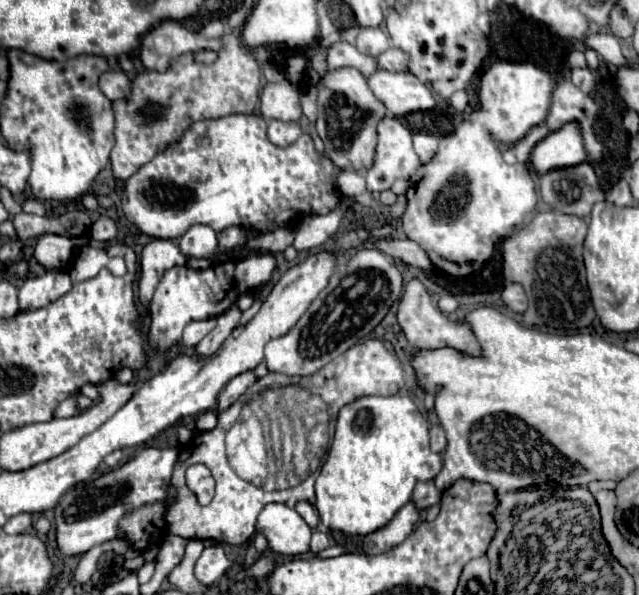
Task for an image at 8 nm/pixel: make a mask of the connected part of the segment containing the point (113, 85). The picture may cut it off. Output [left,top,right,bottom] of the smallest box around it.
[99,70,131,100]

